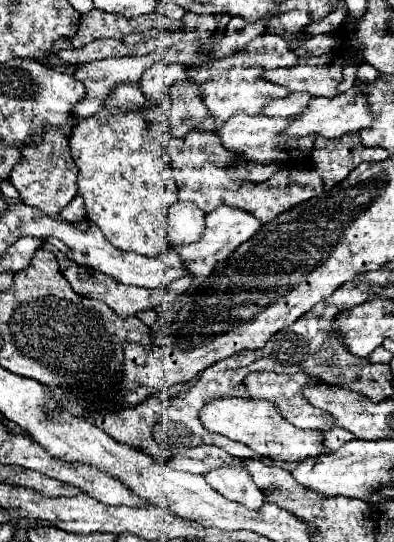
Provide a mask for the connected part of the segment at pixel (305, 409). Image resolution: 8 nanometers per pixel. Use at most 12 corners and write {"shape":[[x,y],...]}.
{"shape":[[252,372],[250,398],[274,400],[298,428],[328,430],[334,416],[310,406],[308,388],[332,384],[298,374]]}

